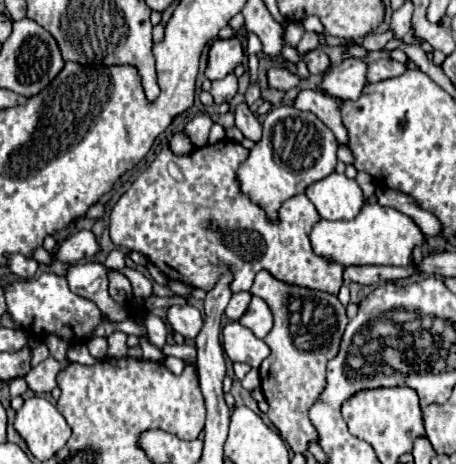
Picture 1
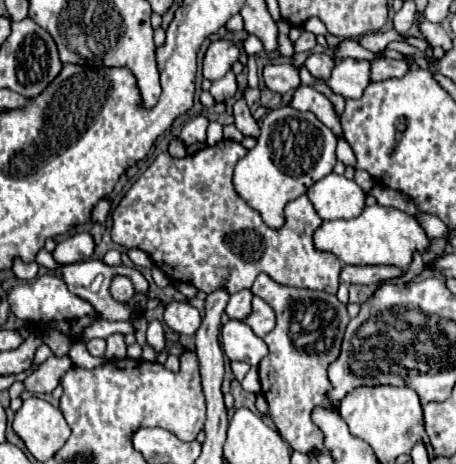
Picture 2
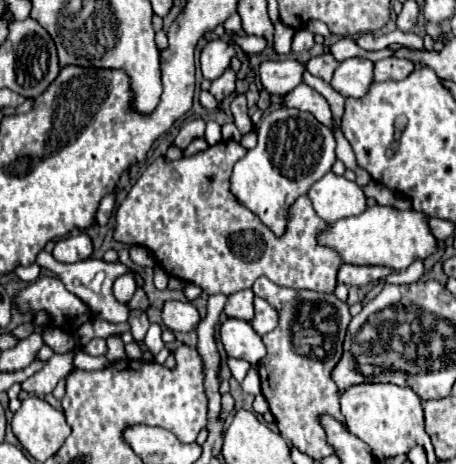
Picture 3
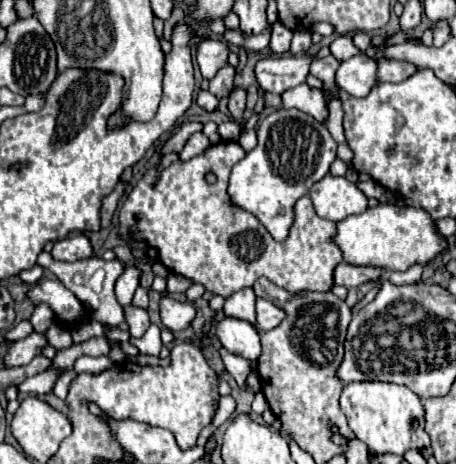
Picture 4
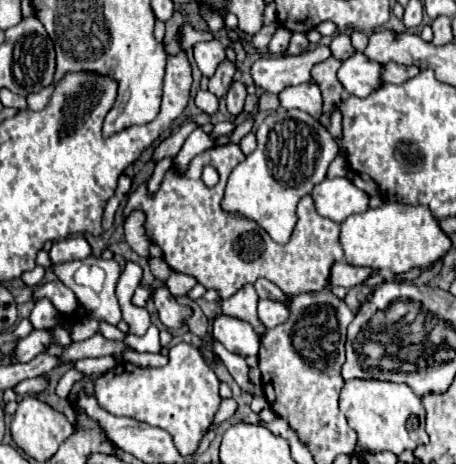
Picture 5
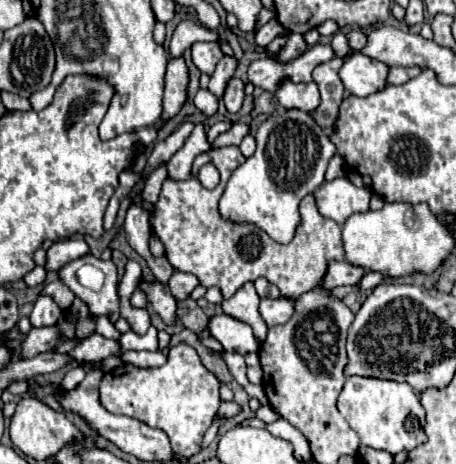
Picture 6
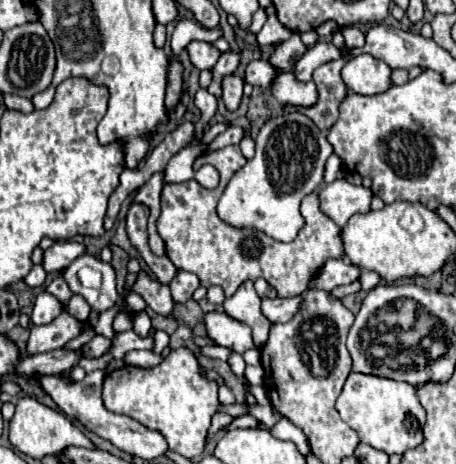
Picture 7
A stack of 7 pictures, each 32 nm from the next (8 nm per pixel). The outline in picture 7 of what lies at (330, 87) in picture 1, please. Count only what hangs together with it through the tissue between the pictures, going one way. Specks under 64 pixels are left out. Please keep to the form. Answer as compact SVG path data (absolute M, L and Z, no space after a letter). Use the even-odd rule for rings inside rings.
M360 54L346 62L342 68L342 80L346 86L362 96L382 94L392 88L392 68L384 60L376 60L368 54Z

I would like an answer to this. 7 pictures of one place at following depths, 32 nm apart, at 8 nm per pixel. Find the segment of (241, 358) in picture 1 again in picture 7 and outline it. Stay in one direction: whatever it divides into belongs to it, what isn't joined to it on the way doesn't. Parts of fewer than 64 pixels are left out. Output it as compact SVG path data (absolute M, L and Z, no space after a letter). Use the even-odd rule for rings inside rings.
M206 312L204 326L206 326L206 334L210 340L214 340L220 346L228 346L232 352L242 354L244 350L254 348L250 328L246 324L240 324L238 320L230 318L228 314Z

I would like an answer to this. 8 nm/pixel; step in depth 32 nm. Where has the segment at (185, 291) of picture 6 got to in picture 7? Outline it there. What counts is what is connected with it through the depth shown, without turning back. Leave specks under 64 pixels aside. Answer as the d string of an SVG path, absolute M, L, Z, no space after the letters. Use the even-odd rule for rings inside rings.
M178 272L176 278L170 282L170 290L172 290L172 300L176 304L186 304L188 300L192 300L194 290L200 286L200 280L196 274L192 272Z

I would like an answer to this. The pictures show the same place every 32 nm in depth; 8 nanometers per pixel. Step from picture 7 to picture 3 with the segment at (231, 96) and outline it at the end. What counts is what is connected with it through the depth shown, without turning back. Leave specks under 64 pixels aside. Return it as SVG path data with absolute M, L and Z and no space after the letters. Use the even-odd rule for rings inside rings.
M242 92L234 94L232 104L230 104L230 110L232 110L232 116L234 116L234 122L236 122L238 130L240 130L242 134L250 132L250 130L252 130L252 124L250 124L250 118L248 118L248 114L246 114L246 96L244 96Z

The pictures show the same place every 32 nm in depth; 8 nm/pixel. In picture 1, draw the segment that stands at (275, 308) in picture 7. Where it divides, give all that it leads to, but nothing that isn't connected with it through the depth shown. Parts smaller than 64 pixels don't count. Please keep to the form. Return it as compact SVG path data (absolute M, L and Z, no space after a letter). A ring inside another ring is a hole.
M254 296L248 312L240 318L240 322L244 326L248 326L258 338L264 338L274 326L274 316L272 316L268 304L264 300L260 300L258 296Z

